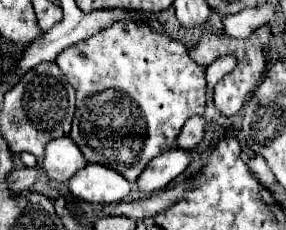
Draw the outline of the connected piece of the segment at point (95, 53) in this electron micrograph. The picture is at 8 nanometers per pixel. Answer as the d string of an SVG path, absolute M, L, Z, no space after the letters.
M114 23L98 35L62 51L56 57L56 65L76 89L76 115L70 131L72 141L78 145L88 163L110 167L124 175L130 183L140 177L144 167L156 155L174 147L186 119L202 115L206 109L204 67L190 59L188 49L180 41L168 35L156 35L156 31L138 23Z

